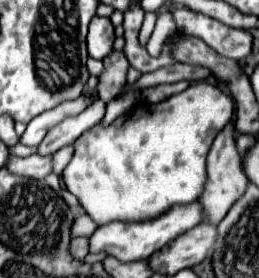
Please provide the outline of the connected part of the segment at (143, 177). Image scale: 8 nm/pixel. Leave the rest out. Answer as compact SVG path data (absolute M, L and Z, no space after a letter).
M196 82L184 92L174 94L164 102L134 106L108 128L96 124L74 142L76 152L62 172L64 184L78 198L80 206L98 226L114 220L138 222L156 218L160 216L160 212L166 212L172 204L188 204L198 200L208 180L206 156L216 134L228 124L232 114L232 98L224 94L216 84L206 82Z

